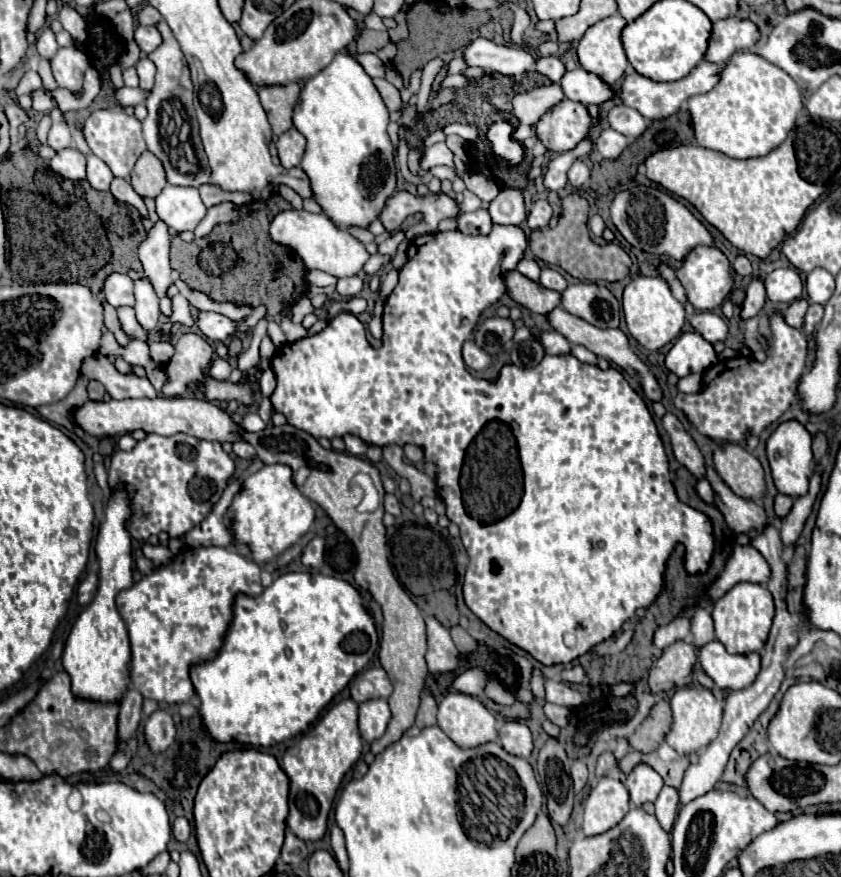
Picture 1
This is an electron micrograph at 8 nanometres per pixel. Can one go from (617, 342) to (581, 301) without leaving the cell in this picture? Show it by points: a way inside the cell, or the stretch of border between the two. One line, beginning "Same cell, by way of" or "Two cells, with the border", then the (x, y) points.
Two cells, with the border (561, 304), (565, 311), (584, 319), (595, 327), (600, 327), (601, 329), (619, 328)

